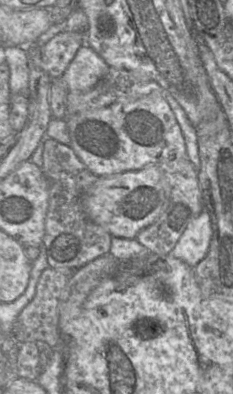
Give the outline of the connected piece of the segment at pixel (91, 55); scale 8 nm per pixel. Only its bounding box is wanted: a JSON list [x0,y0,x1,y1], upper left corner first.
[60,43,108,92]

